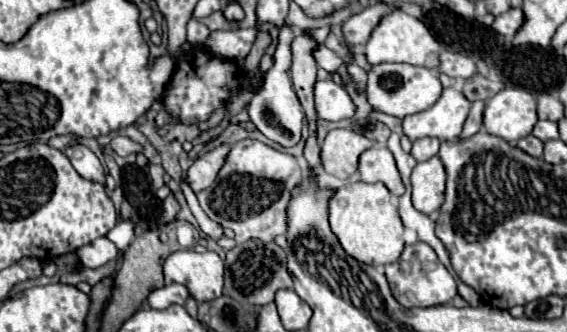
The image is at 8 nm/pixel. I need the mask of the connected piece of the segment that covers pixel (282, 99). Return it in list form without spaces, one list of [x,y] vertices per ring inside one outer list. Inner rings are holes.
[[[284,23],[280,27],[280,33],[278,33],[274,65],[268,69],[260,89],[254,93],[254,97],[248,103],[248,115],[250,115],[250,121],[254,123],[256,129],[262,135],[266,135],[270,141],[276,141],[284,147],[292,147],[300,141],[300,131],[302,131],[302,121],[304,121],[300,101],[298,101],[298,97],[292,89],[292,81],[290,81],[290,59],[292,59],[290,45],[292,45],[294,37],[296,37],[294,27],[290,23]]]

